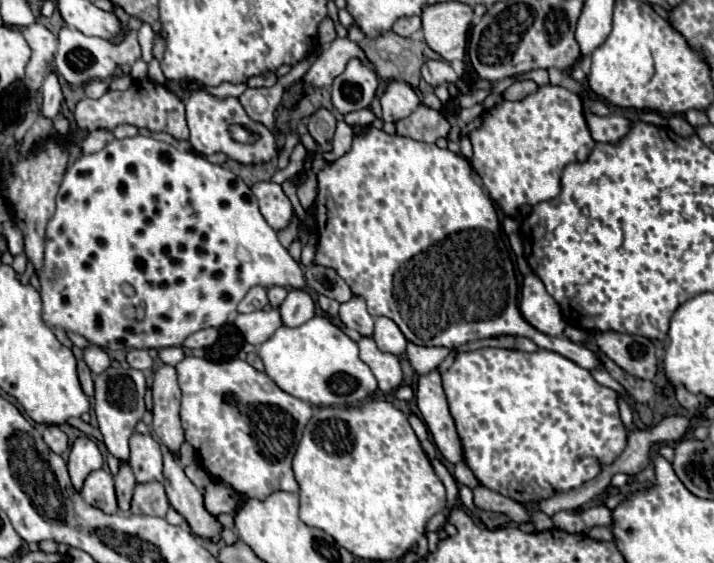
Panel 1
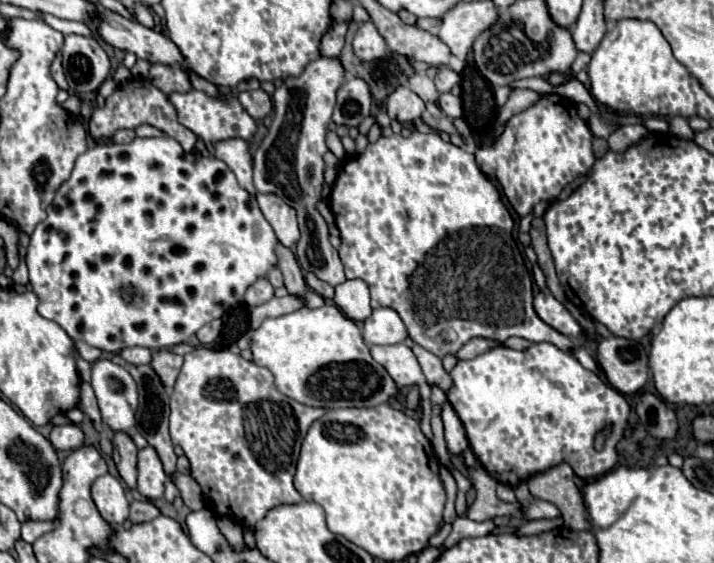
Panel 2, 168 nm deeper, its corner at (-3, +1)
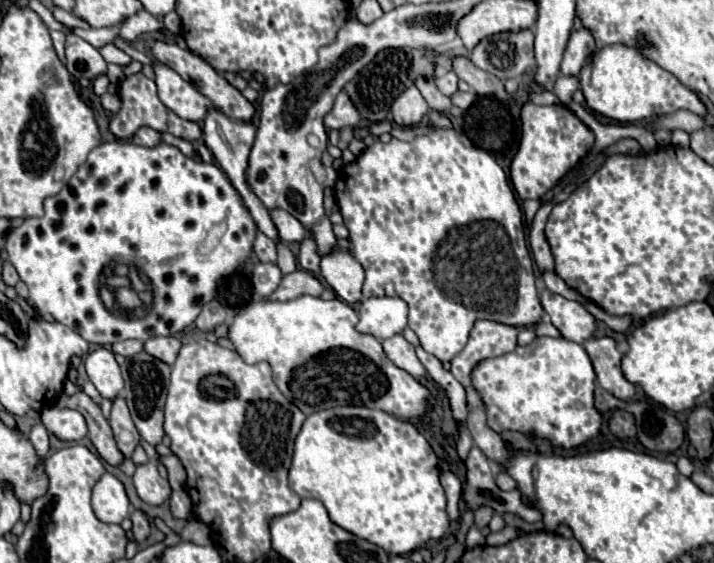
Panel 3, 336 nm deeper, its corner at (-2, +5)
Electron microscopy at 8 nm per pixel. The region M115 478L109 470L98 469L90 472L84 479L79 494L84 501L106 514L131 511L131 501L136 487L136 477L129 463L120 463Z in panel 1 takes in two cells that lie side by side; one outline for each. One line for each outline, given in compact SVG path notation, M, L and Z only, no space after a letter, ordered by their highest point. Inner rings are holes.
M120 463L119 471L114 478L115 496L119 513L131 511L131 501L136 487L136 477L130 469L129 463Z
M98 469L90 472L84 479L79 494L88 504L100 508L106 514L119 513L114 477L109 470Z

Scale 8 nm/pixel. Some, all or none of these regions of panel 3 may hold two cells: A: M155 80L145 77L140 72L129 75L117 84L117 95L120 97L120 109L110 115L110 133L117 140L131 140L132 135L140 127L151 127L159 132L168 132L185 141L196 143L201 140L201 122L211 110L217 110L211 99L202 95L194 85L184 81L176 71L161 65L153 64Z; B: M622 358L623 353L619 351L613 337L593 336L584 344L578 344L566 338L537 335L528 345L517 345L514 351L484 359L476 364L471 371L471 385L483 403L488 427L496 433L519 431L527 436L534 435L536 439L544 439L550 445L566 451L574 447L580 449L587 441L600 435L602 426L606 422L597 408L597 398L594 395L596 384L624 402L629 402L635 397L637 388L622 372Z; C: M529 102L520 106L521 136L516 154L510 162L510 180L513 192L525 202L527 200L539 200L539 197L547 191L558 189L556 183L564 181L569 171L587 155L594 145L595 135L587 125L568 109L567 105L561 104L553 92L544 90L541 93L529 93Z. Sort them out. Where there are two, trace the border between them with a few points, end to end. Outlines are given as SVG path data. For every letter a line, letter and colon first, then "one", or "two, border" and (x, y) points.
A: two, border (155, 80), (157, 96), (180, 117), (199, 124)
B: two, border (582, 344), (581, 346), (593, 367), (596, 383)
C: two, border (529, 102), (532, 101), (536, 104), (560, 104)

